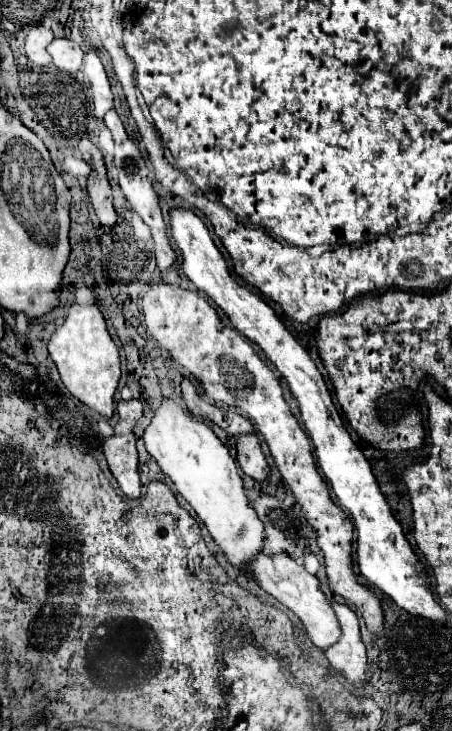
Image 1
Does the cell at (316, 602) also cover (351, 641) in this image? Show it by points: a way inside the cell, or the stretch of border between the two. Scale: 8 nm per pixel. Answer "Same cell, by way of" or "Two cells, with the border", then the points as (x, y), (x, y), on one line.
Two cells, with the border (325, 651), (329, 647), (335, 646), (335, 643), (339, 642), (342, 635), (341, 626), (335, 610), (331, 607), (331, 602)

